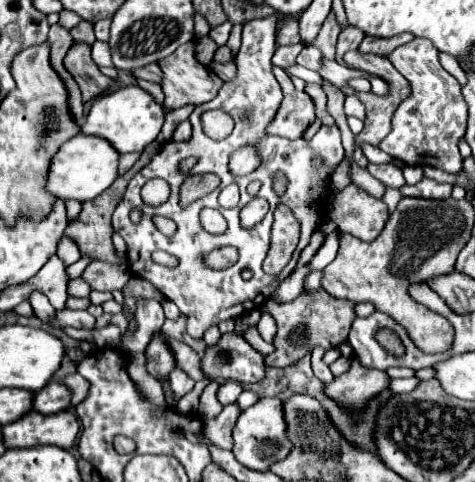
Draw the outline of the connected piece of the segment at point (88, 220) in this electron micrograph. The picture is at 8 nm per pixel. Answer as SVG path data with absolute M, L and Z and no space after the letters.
M157 140L151 142L151 144L143 150L141 158L133 164L133 168L127 170L123 176L117 178L117 182L115 182L115 186L111 186L111 190L105 190L99 198L95 198L95 202L83 202L83 208L81 208L79 216L77 216L75 220L71 220L69 226L65 228L65 236L69 236L69 238L79 246L79 250L81 250L83 256L91 256L91 258L95 258L95 260L105 260L105 262L113 262L113 264L123 264L123 262L115 256L115 248L113 248L113 244L111 244L111 234L113 234L113 228L111 228L111 214L113 214L115 206L121 202L129 180L135 176L135 172L139 172L145 164L149 164L151 158L153 158L159 150L161 150L161 144L159 144Z

